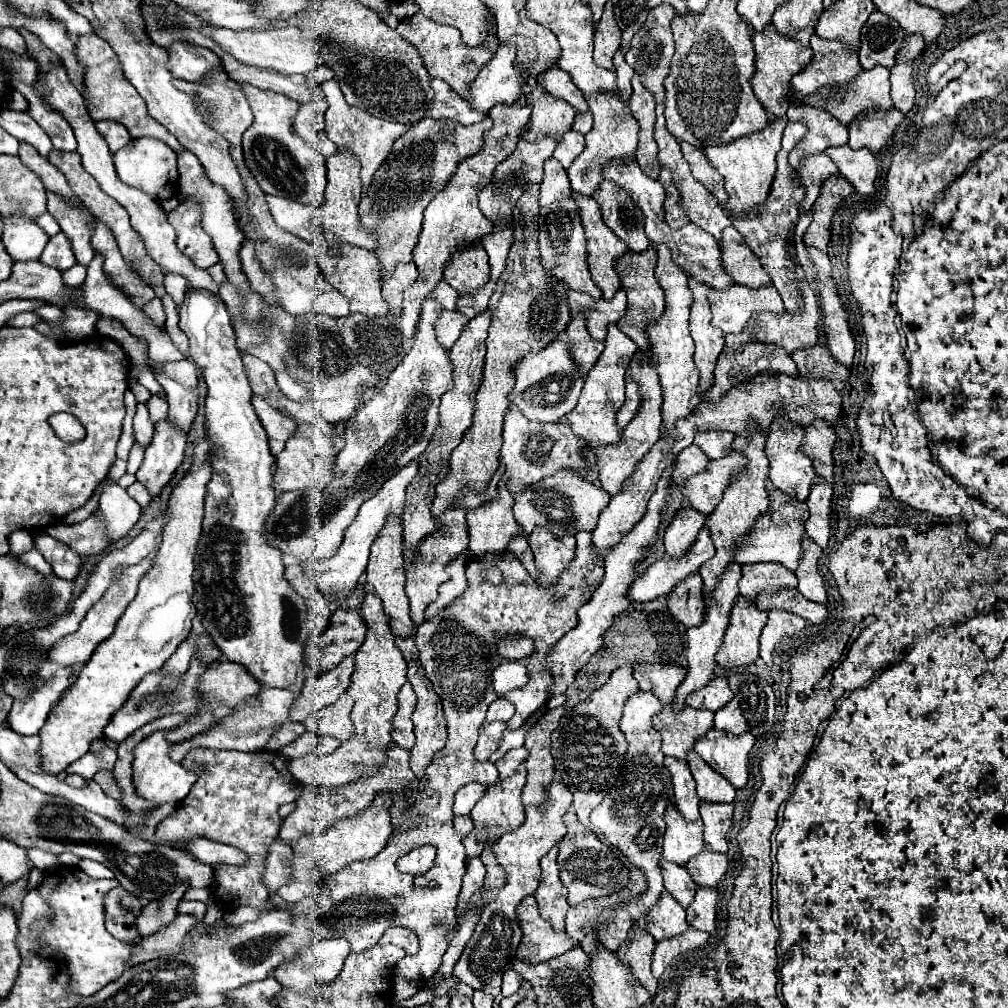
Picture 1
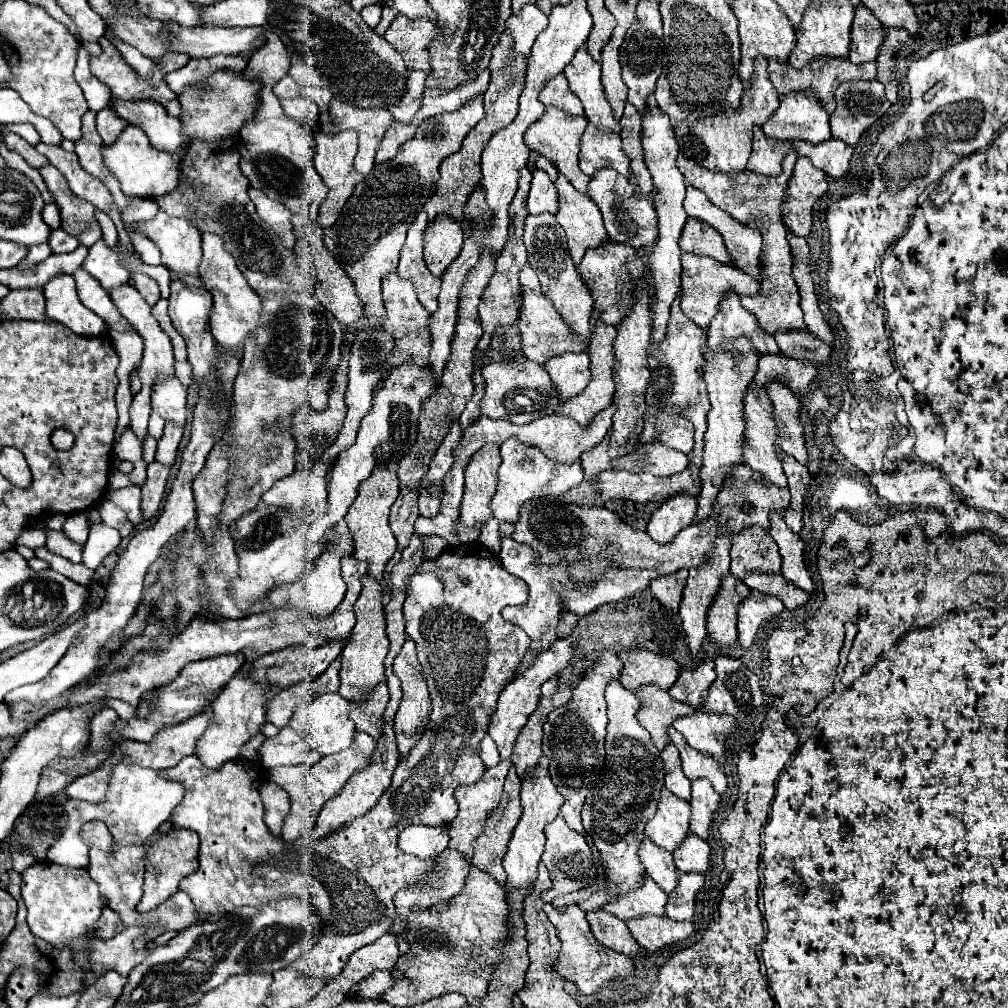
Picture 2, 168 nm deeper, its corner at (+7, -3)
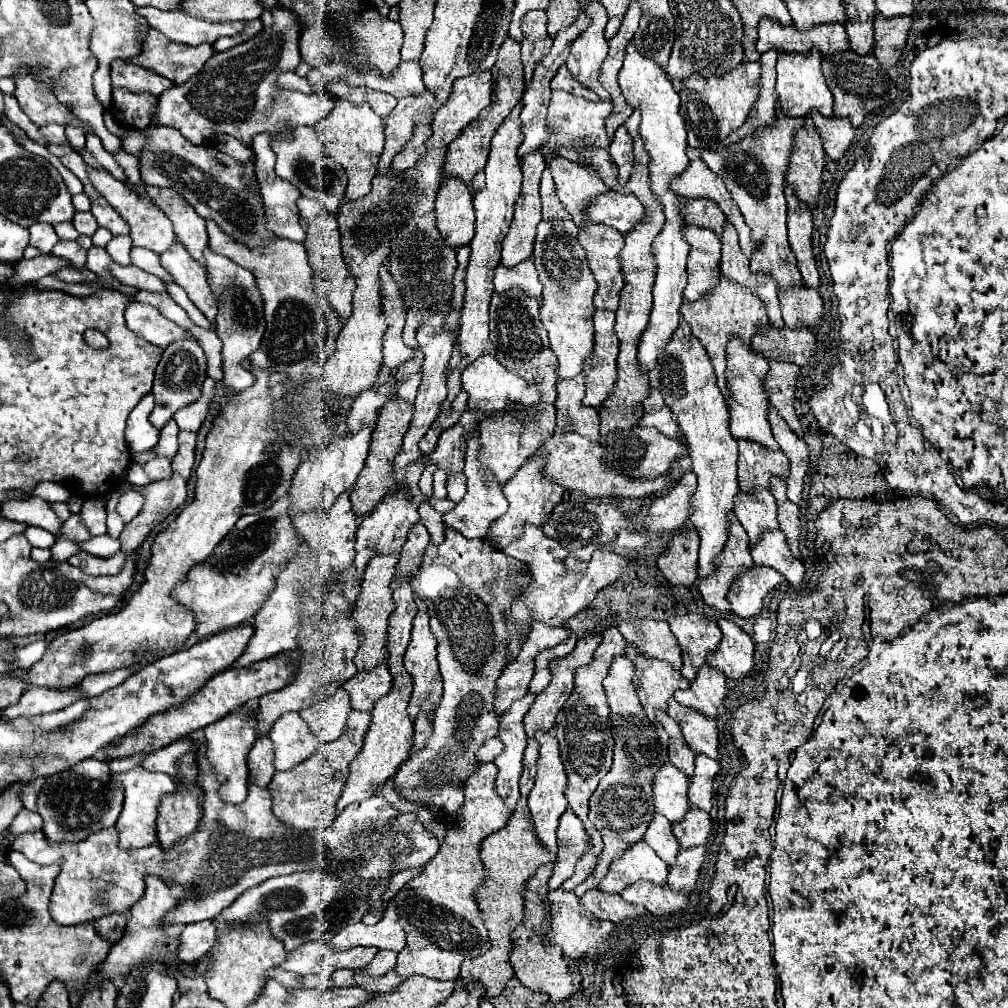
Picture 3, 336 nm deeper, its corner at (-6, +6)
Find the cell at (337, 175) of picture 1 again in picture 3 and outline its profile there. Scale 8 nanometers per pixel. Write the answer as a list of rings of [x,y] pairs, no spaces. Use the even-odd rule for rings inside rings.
[[[334,97],[334,109],[326,119],[322,119],[316,125],[316,131],[320,133],[320,139],[324,143],[324,155],[340,163],[348,175],[348,187],[346,187],[346,199],[354,201],[364,197],[370,191],[370,181],[376,175],[378,157],[384,147],[384,135],[382,135],[382,119],[370,109],[370,105],[354,105],[346,99]]]

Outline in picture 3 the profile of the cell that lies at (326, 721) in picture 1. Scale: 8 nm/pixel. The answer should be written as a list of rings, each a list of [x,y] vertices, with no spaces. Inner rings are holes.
[[[340,687],[334,695],[300,711],[300,717],[308,723],[310,731],[320,741],[334,741],[338,739],[338,735],[342,735],[346,727],[346,715],[350,709],[352,707],[348,699],[348,691]]]

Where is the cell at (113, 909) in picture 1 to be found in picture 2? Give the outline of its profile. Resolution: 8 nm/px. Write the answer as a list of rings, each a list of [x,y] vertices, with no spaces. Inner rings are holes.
[[[105,906],[97,924],[91,928],[91,937],[97,936],[101,940],[109,940],[109,938],[117,936],[119,932],[123,932],[123,928],[125,926],[123,926],[121,918],[117,916],[117,912],[113,912],[111,908]]]

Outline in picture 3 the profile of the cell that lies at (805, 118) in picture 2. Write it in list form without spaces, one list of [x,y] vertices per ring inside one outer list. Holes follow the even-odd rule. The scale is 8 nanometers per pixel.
[[[812,47],[806,55],[786,53],[786,51],[778,55],[776,91],[782,103],[782,111],[788,113],[790,117],[804,117],[812,109],[818,109],[824,117],[832,117],[832,95],[830,95],[830,89],[826,87],[826,81],[822,79],[820,61],[822,61],[822,55],[818,53],[816,47]]]

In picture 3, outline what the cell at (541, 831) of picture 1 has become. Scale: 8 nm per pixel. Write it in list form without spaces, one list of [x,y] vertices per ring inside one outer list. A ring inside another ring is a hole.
[[[538,731],[536,739],[540,743],[540,757],[538,757],[536,785],[530,791],[528,807],[530,807],[530,813],[532,813],[532,821],[534,821],[538,839],[546,845],[546,849],[550,849],[552,853],[556,853],[558,851],[558,847],[556,847],[556,827],[558,827],[560,815],[566,811],[566,805],[568,805],[566,797],[564,797],[566,773],[564,773],[564,765],[560,761],[560,755],[558,755],[558,741],[556,741],[554,733],[552,731]]]

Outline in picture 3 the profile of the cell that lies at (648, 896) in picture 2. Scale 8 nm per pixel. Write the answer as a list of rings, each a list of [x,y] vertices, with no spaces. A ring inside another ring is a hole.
[[[638,841],[612,861],[598,889],[606,893],[622,893],[624,887],[636,881],[652,881],[656,885],[666,885],[666,875],[668,865],[652,851],[648,843]]]

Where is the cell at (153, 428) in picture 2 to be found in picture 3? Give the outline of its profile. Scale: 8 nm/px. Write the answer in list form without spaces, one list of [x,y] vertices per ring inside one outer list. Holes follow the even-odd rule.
[[[174,419],[160,431],[160,441],[156,445],[156,457],[172,459],[178,453],[178,425]]]

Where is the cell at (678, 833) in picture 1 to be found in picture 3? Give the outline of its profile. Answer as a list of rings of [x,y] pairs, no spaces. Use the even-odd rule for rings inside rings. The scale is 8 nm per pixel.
[[[664,763],[654,775],[652,799],[656,811],[670,821],[682,819],[682,815],[686,815],[690,809],[686,799],[688,785],[688,777],[680,769],[676,769],[672,763]]]

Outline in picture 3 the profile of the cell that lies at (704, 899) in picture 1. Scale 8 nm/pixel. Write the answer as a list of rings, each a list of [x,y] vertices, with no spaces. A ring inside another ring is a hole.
[[[680,847],[678,859],[668,867],[668,885],[676,891],[690,893],[698,879],[700,867],[704,861],[704,847]]]

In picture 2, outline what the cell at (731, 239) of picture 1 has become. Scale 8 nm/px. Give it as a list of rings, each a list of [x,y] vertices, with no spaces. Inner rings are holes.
[[[687,218],[679,244],[681,244],[683,252],[711,256],[713,260],[717,260],[721,264],[729,264],[729,266],[733,264],[725,244],[723,244],[723,236],[715,228],[711,228],[709,224],[705,224],[697,218]]]

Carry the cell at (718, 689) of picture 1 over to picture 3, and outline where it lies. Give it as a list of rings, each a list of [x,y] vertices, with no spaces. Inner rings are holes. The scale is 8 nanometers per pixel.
[[[684,613],[668,617],[670,629],[682,647],[682,675],[692,681],[698,667],[706,663],[706,655],[714,651],[716,643],[722,639],[718,625],[704,613]]]

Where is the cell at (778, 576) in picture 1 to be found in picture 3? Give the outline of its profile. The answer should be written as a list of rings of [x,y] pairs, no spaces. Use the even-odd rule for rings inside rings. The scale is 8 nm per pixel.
[[[756,489],[752,493],[740,491],[734,503],[734,515],[746,529],[750,541],[758,539],[764,529],[778,529],[776,521],[776,501],[770,491]]]

